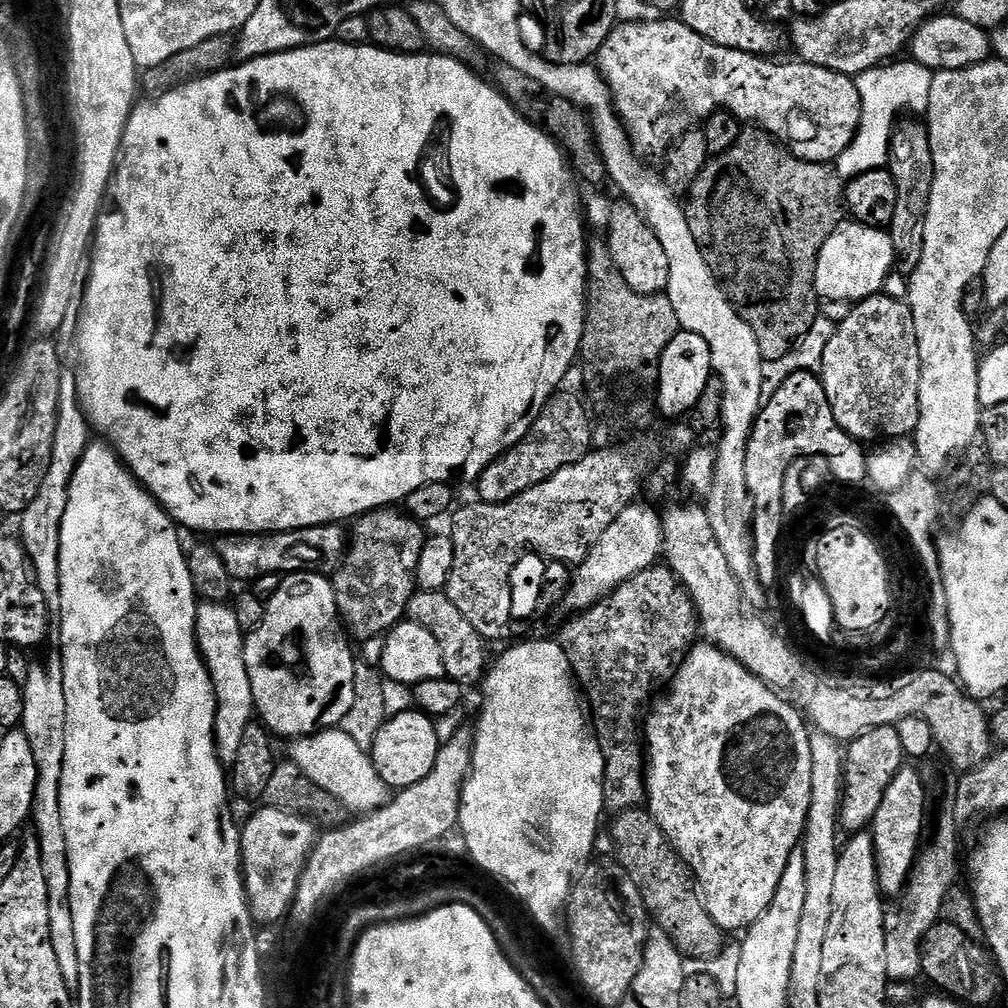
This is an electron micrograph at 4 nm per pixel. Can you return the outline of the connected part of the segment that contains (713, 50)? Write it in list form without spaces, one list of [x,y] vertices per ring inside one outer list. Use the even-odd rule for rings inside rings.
[[[679,18],[617,23],[598,53],[600,75],[612,91],[624,126],[628,129],[628,139],[637,153],[644,154],[647,148],[660,154],[667,153],[672,141],[685,136],[709,116],[723,110],[733,112],[741,122],[751,122],[755,127],[763,128],[798,158],[832,164],[858,134],[862,98],[858,94],[855,79],[813,64],[776,62],[772,58],[718,46],[702,38],[702,34],[690,30],[690,26],[686,26]]]

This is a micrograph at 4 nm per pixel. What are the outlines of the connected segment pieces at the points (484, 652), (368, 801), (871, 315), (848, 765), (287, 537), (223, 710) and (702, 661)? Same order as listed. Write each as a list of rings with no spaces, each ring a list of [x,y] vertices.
[[[447,591],[413,592],[408,602],[406,616],[411,623],[422,626],[430,630],[430,634],[434,634],[434,639],[438,642],[438,650],[442,652],[442,666],[447,679],[461,686],[479,685],[483,681],[490,667],[489,645],[484,636],[478,634],[478,630],[474,630],[471,622],[462,615],[462,610],[458,610],[458,606],[450,602]]]
[[[339,727],[330,728],[327,732],[315,732],[313,736],[302,736],[291,741],[291,763],[296,764],[310,782],[317,784],[326,794],[338,798],[338,802],[352,814],[377,812],[390,799],[390,789],[386,782],[376,773],[372,757],[350,734]]]
[[[877,294],[859,301],[849,310],[849,316],[836,324],[836,332],[826,342],[822,366],[818,370],[824,384],[830,410],[846,434],[855,440],[883,442],[889,438],[908,438],[915,433],[920,417],[920,379],[922,362],[918,354],[918,334],[914,330],[914,314],[903,300]]]
[[[878,726],[869,732],[863,732],[847,745],[844,757],[844,794],[840,797],[840,826],[845,833],[855,834],[871,829],[874,814],[886,794],[894,774],[905,767],[906,757],[902,750],[902,741],[898,738],[895,726]]]
[[[339,523],[319,524],[313,528],[299,528],[293,532],[274,532],[271,534],[228,534],[219,541],[218,547],[222,554],[222,562],[226,562],[226,570],[232,575],[233,581],[251,582],[266,574],[291,574],[294,572],[318,572],[321,574],[335,573],[344,561],[346,551],[346,532]]]
[[[206,600],[196,605],[196,645],[200,647],[200,657],[208,667],[208,673],[216,695],[216,753],[220,763],[231,766],[238,758],[242,746],[242,734],[246,726],[254,723],[256,703],[250,690],[250,674],[246,670],[244,642],[246,633],[238,626],[238,614],[231,603],[219,600]]]
[[[697,642],[689,648],[670,681],[668,696],[651,705],[642,724],[642,736],[646,741],[646,810],[658,822],[658,826],[666,834],[666,838],[676,849],[680,859],[688,865],[692,875],[698,881],[706,910],[710,918],[725,933],[739,933],[751,928],[762,914],[774,902],[774,894],[778,890],[778,882],[782,882],[782,870],[786,870],[786,862],[790,862],[790,854],[797,851],[804,835],[804,823],[810,810],[810,728],[799,707],[793,706],[781,693],[768,684],[763,684],[746,666],[742,666],[732,656],[727,656],[721,648],[707,642]]]

